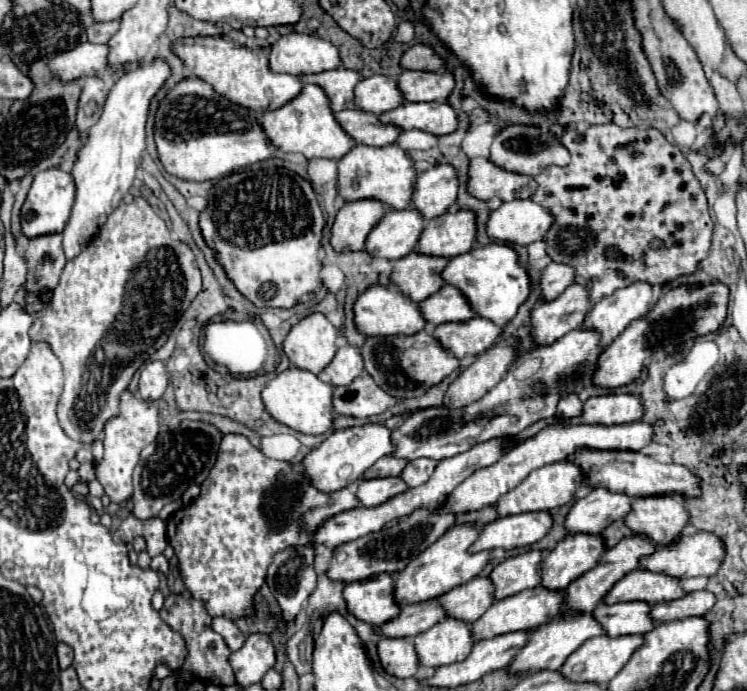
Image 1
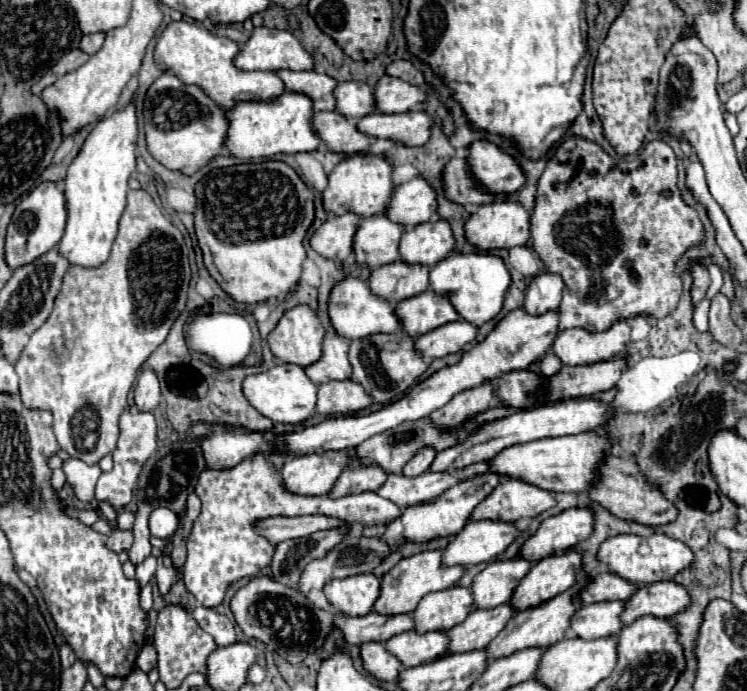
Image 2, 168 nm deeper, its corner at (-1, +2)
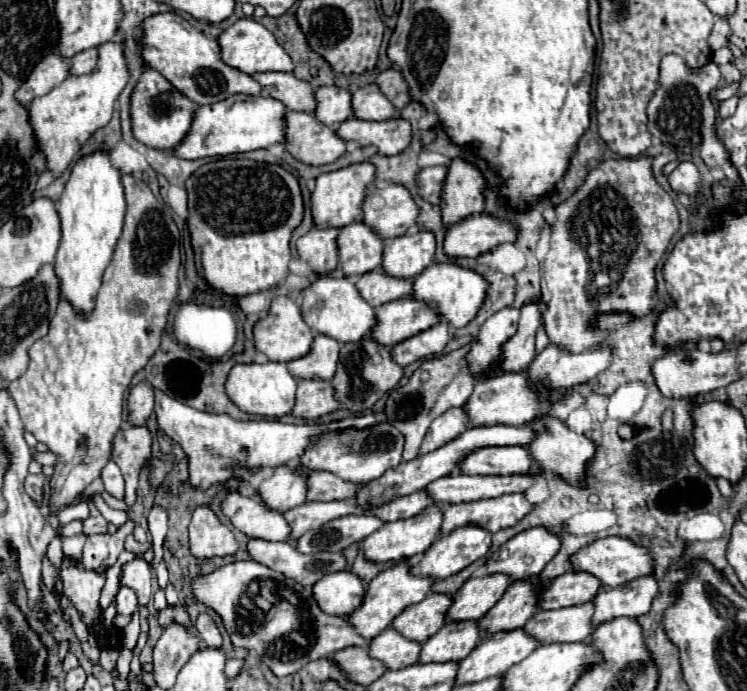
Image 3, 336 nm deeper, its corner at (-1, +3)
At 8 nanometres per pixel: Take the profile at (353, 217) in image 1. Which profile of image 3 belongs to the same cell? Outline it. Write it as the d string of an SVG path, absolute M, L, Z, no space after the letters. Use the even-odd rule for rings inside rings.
M312 227L304 237L296 241L298 257L312 265L316 273L334 271L338 267L338 233L340 229Z

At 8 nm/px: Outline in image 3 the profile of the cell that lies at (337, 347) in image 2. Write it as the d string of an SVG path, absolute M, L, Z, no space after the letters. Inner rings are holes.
M316 335L308 355L288 363L288 369L298 379L326 379L330 381L338 367L340 343L328 335Z

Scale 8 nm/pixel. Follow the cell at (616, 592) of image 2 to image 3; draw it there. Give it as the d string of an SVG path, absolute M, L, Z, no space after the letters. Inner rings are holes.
M570 571L548 583L548 591L544 591L544 603L540 603L540 609L582 605L586 601L592 601L600 591L602 583L598 577L586 571Z

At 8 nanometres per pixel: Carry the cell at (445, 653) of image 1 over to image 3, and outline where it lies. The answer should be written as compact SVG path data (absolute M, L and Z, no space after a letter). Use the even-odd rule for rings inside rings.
M394 627L376 635L368 647L374 659L380 659L388 669L404 669L418 663L422 643L402 637Z

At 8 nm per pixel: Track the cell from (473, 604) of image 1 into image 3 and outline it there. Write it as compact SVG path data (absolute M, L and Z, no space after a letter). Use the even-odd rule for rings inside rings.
M428 593L420 603L406 607L394 621L392 627L406 639L424 643L428 637L440 631L448 619L452 597L446 593Z

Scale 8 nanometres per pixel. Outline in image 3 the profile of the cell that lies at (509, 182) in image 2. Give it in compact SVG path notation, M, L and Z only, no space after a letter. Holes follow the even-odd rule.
M462 157L452 159L448 167L448 183L444 183L444 207L442 219L446 225L452 225L468 215L480 215L484 211L484 173Z

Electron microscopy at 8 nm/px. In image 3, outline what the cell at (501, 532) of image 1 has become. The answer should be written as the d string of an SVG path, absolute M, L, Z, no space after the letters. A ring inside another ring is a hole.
M464 525L432 543L424 557L412 567L412 571L416 571L416 575L428 575L440 581L482 559L490 551L490 547L490 531L478 525Z

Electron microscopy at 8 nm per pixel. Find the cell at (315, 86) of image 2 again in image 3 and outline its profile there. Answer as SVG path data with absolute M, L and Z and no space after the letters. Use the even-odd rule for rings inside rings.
M256 73L252 77L264 87L264 95L288 103L288 109L316 111L318 107L314 87L308 81L294 77L294 73Z

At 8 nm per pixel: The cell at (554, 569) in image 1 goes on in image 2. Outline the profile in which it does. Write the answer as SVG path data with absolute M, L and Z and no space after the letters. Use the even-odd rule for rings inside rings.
M564 552L540 562L534 562L528 570L528 576L520 580L516 592L512 594L510 604L516 604L520 612L540 604L540 600L550 600L570 588L582 576L582 556L578 552Z

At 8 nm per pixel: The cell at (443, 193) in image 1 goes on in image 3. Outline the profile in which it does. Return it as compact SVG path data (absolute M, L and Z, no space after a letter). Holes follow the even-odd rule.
M404 185L372 189L364 199L364 223L372 223L384 239L406 235L416 227L420 207Z

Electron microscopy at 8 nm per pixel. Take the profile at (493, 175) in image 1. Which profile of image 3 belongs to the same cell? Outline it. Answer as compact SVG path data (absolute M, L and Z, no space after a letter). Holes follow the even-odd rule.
M438 165L438 167L424 167L418 173L418 187L420 187L420 195L436 205L442 207L444 199L442 199L442 187L444 187L444 179L446 179L448 167L446 165Z

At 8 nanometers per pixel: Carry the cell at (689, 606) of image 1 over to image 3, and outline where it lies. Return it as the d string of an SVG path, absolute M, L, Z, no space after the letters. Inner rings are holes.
M654 575L640 577L616 589L604 589L592 601L596 607L596 615L594 615L596 625L604 621L612 621L616 617L646 615L656 595L658 595L658 581Z

